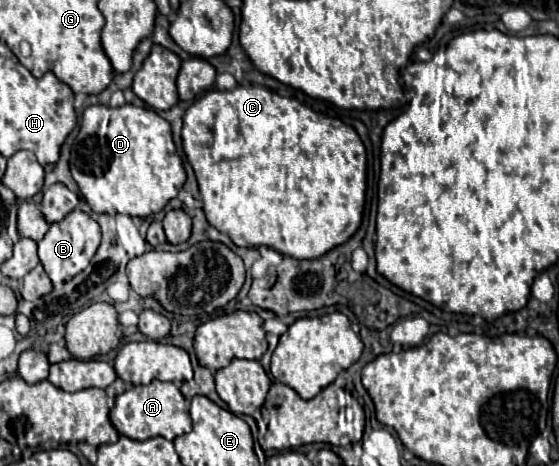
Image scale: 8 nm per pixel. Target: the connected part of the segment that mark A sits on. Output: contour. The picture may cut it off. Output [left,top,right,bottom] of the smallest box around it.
[111,380,191,440]

